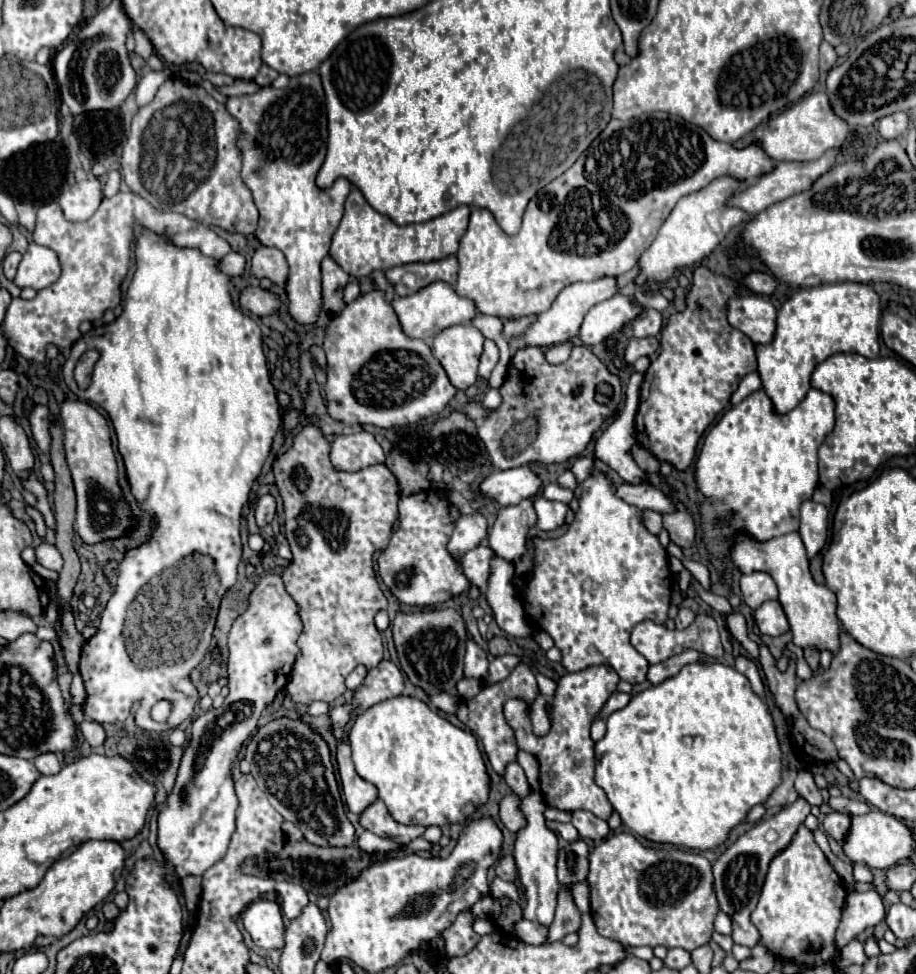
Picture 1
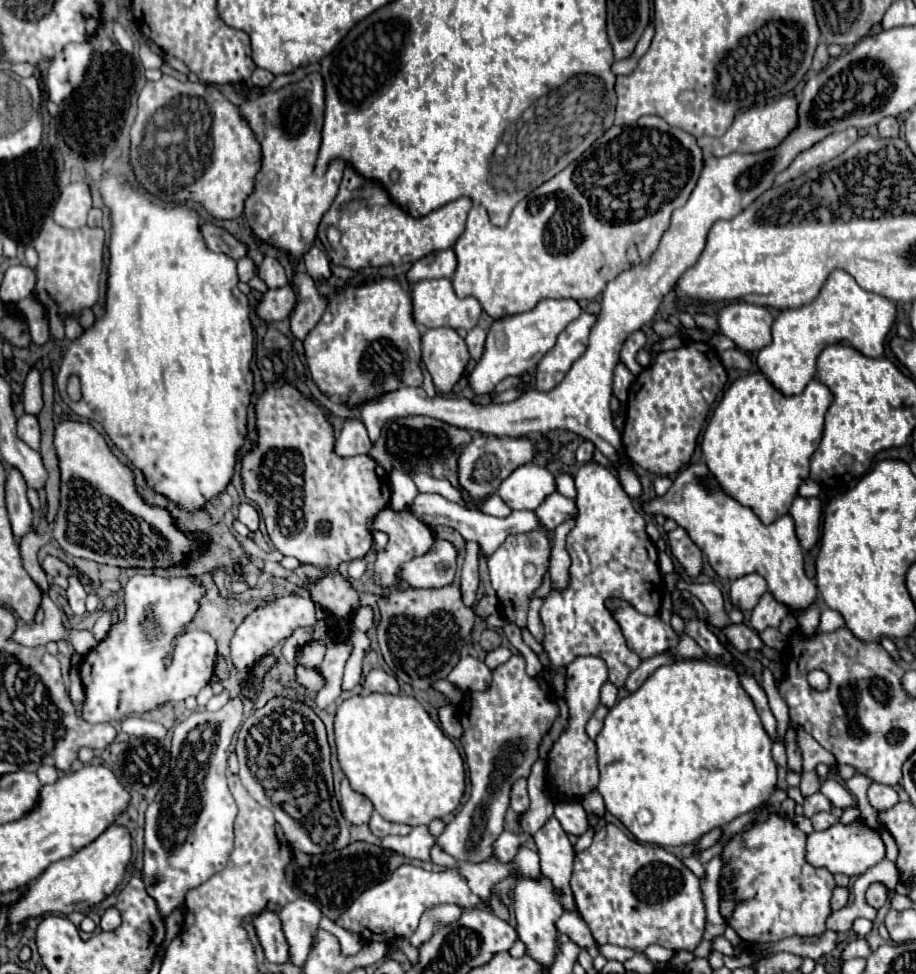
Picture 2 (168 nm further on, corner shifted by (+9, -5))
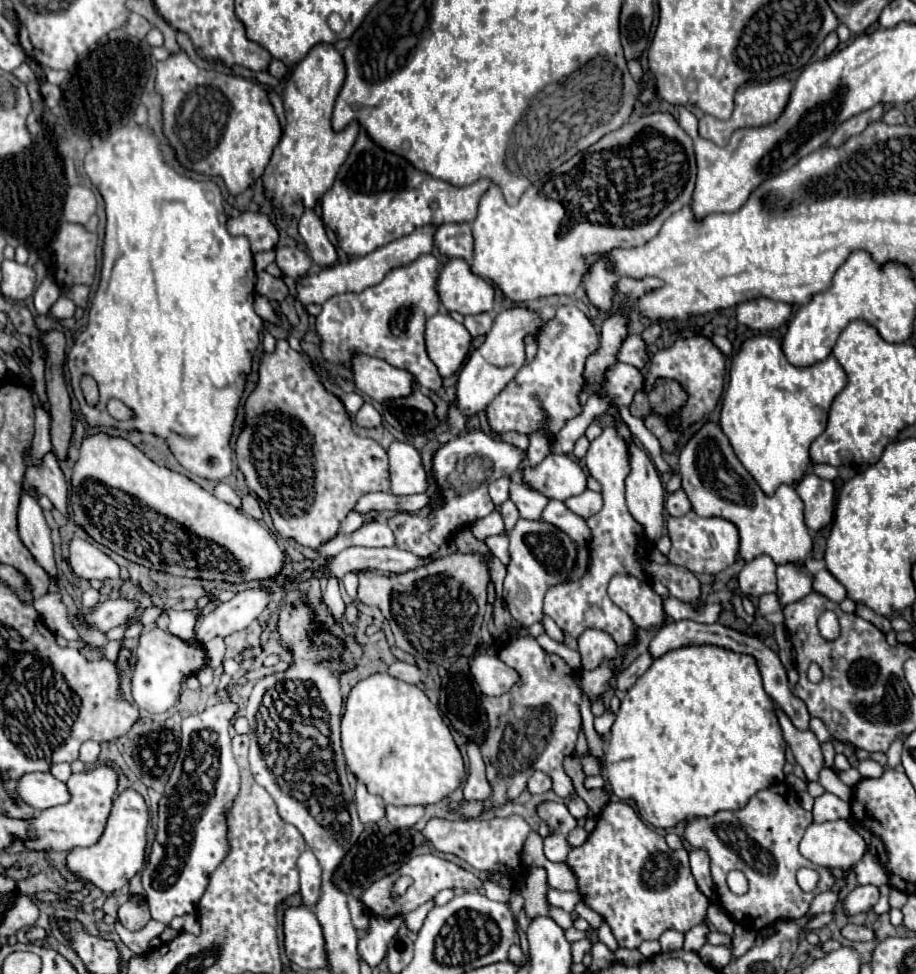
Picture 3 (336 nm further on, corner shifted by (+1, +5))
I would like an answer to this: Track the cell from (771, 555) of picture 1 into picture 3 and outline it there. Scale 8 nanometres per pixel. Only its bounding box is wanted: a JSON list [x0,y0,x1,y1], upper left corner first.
[678,421,812,563]

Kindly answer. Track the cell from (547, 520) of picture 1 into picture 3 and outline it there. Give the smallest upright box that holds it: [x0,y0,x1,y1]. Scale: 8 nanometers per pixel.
[564,491,602,519]

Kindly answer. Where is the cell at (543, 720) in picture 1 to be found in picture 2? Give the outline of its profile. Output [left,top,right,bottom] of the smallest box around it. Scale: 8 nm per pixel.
[522,757,554,833]

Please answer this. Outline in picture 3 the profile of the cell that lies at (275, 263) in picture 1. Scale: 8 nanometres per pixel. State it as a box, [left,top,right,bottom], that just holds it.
[276,247,312,279]

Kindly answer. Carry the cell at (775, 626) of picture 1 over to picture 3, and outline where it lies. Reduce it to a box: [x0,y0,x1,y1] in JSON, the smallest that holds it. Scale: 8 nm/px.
[776,563,814,605]

